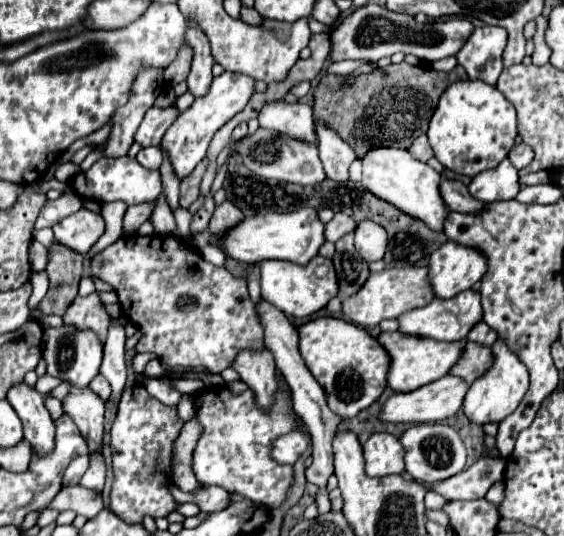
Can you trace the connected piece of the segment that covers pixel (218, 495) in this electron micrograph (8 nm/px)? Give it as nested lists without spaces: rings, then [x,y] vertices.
[[[170,487],[170,493],[174,495],[176,501],[182,501],[182,503],[198,503],[200,511],[224,511],[226,507],[232,505],[232,499],[230,495],[220,489],[220,487],[204,487],[202,491],[198,491],[198,495],[186,495],[186,493],[180,493],[178,487]]]

